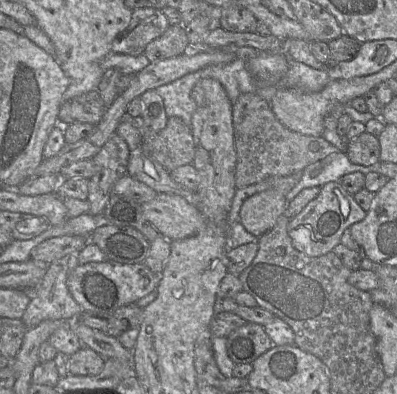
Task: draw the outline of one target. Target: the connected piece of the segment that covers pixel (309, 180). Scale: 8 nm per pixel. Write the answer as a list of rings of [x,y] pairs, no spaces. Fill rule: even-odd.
[[[338,149],[324,159],[308,165],[304,170],[299,182],[286,194],[289,203],[303,189],[322,187],[328,182],[339,182],[342,176],[352,172],[378,172],[378,163],[365,166],[354,164],[347,157],[346,153]]]

